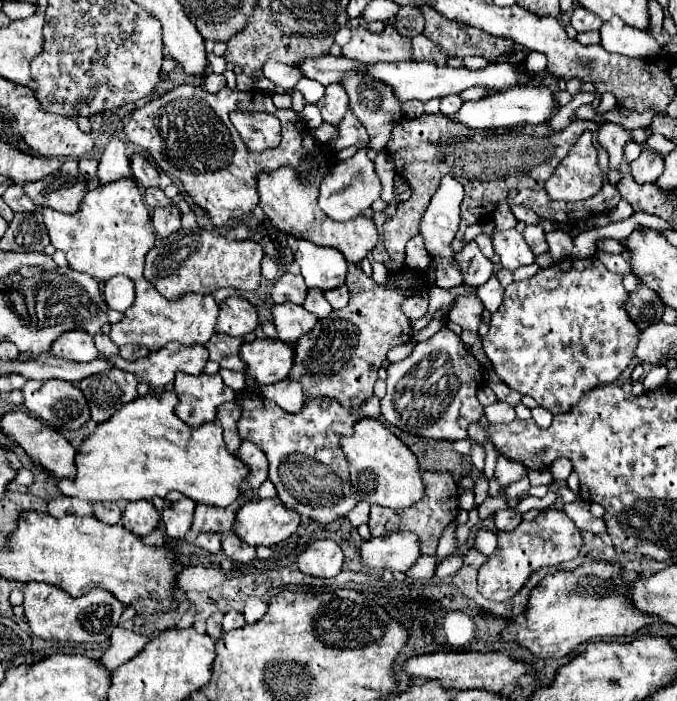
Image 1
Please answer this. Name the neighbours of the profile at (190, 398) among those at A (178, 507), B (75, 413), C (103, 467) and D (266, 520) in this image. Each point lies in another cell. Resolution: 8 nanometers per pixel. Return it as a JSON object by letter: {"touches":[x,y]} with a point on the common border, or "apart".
{"A":"apart","B":"apart","C":{"touches":[203,423]},"D":"apart"}

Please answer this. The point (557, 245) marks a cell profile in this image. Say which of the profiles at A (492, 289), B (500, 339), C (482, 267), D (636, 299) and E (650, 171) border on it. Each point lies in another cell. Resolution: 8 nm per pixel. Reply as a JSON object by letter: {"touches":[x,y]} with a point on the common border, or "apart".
{"A":"apart","B":{"touches":[562,258]},"C":"apart","D":"apart","E":"apart"}

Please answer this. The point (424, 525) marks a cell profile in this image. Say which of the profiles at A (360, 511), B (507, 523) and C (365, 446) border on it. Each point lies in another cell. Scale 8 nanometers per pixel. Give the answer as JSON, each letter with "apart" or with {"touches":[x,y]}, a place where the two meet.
{"A":{"touches":[369,513]},"B":"apart","C":{"touches":[411,505]}}

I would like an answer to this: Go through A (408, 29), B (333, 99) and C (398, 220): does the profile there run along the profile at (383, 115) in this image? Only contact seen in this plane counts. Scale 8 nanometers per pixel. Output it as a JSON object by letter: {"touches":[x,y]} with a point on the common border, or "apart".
{"A":"apart","B":{"touches":[346,94]},"C":{"touches":[390,134]}}

